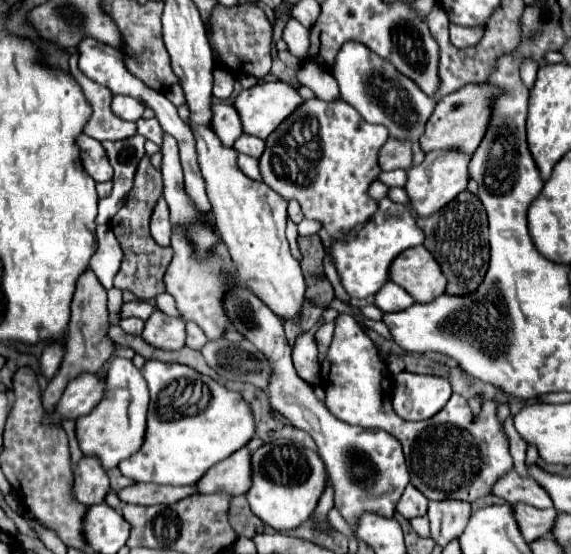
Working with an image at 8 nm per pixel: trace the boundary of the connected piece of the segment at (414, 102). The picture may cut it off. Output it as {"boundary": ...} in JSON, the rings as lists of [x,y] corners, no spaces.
{"boundary":[[[355,41],[345,43],[345,47],[337,55],[331,73],[339,83],[341,99],[347,101],[353,109],[357,109],[367,123],[385,125],[389,129],[389,137],[399,141],[409,141],[413,151],[413,165],[419,165],[425,157],[425,151],[419,145],[419,137],[423,135],[425,123],[435,109],[435,101],[423,95],[423,91],[419,91],[419,87],[415,87],[411,79],[399,75],[399,71],[395,71],[391,63],[379,59],[379,55],[371,55],[367,47]]]}

